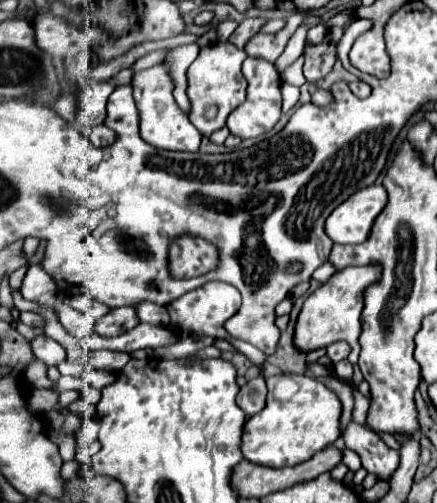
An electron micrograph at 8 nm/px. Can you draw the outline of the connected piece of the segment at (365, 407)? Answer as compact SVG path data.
M348 382L348 385L353 390L354 395L354 407L352 411L352 420L361 425L367 425L367 415L370 406L370 401L362 394L359 394L357 387L354 387L352 383Z

